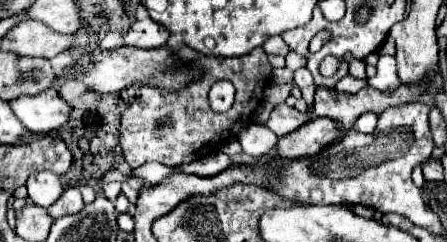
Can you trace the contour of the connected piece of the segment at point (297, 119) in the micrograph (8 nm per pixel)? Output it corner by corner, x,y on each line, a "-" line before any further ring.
278,103
272,113
270,113
270,119
266,123
268,129
272,129
278,137
286,135
286,133
292,133
294,129
298,129
298,125
306,123
310,119
310,113
304,115
292,107
288,107
286,103

